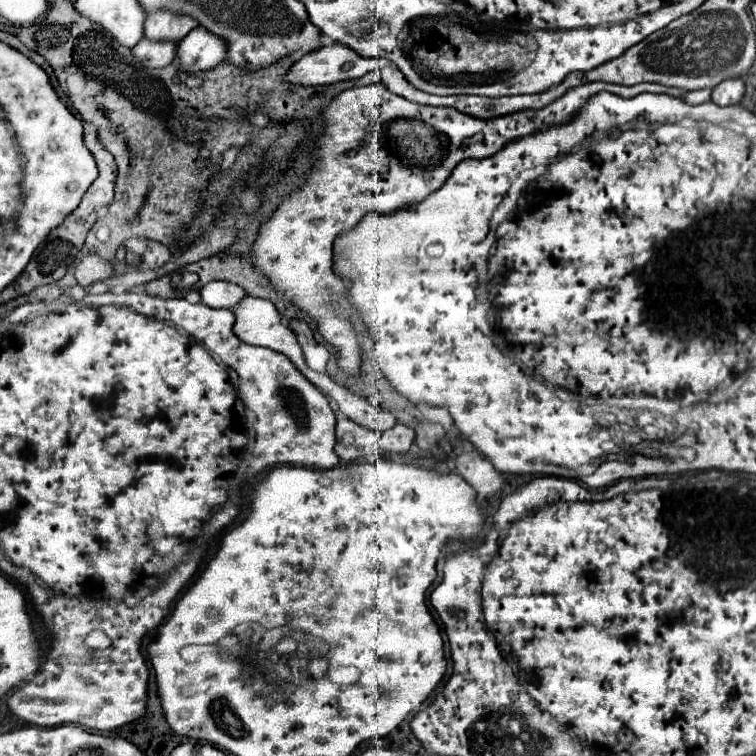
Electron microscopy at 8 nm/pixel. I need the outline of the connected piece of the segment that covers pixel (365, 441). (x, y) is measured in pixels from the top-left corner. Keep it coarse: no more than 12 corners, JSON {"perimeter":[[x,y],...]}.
{"perimeter":[[349,419],[337,423],[343,463],[377,453],[379,435]]}

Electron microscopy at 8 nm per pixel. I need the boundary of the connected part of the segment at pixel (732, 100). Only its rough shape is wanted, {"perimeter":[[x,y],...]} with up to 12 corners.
{"perimeter":[[727,79],[713,89],[715,105],[737,105],[745,93],[743,79]]}

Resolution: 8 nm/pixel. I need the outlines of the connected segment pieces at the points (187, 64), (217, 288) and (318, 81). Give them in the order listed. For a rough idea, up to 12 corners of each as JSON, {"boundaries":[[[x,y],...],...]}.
{"boundaries":[[[195,27],[177,45],[185,73],[209,71],[225,59],[225,41]],[[211,281],[201,287],[207,307],[233,309],[243,289],[227,281]],[[343,45],[303,55],[293,85],[331,85],[377,69],[377,59]]]}

